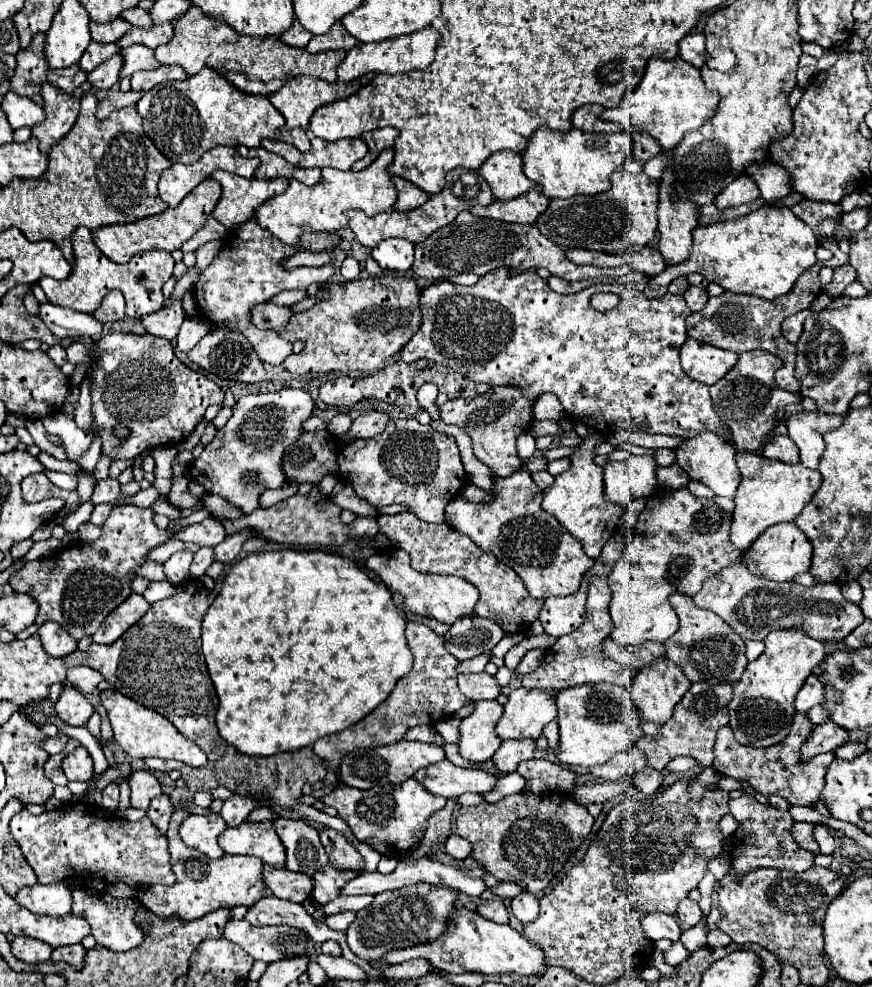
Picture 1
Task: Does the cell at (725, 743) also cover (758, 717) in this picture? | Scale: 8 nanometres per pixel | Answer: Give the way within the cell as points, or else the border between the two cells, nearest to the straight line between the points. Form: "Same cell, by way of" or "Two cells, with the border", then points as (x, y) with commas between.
Two cells, with the border (729, 725), (733, 735), (740, 744), (765, 748), (782, 742), (789, 734), (794, 716), (797, 713)

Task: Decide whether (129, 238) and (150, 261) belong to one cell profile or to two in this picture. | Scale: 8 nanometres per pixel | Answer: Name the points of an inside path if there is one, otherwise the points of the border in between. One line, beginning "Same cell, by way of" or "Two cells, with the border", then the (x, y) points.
Two cells, with the border (114, 262), (116, 264), (125, 264), (126, 262), (129, 262), (137, 253), (143, 251), (166, 250), (166, 252), (171, 252)

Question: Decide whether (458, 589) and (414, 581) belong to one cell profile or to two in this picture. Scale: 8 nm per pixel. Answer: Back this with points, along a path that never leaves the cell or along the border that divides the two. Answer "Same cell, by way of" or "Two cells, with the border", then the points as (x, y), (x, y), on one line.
Same cell, by way of (436, 589)

